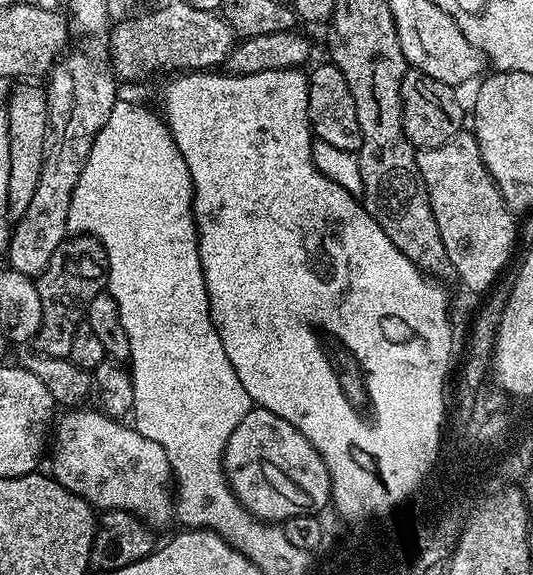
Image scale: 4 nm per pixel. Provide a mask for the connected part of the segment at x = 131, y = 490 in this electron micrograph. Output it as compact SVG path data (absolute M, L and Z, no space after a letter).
M70 410L67 416L59 415L52 428L52 440L54 436L54 453L50 456L50 468L55 480L58 480L72 494L84 498L95 509L109 510L115 508L121 512L130 512L139 516L151 529L159 530L169 520L175 519L174 497L172 491L172 473L168 454L164 454L164 448L152 442L152 438L144 438L133 426L126 428L121 419L107 416L100 410L94 412L78 412L82 410Z

